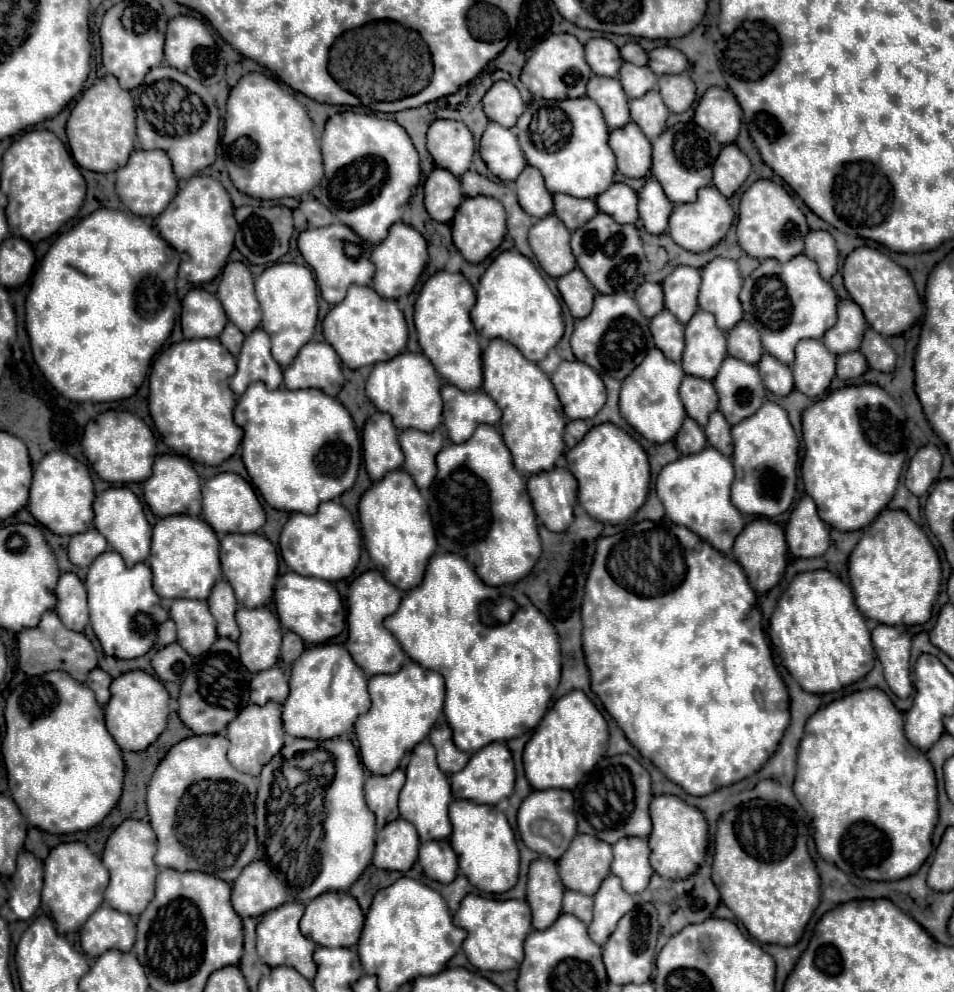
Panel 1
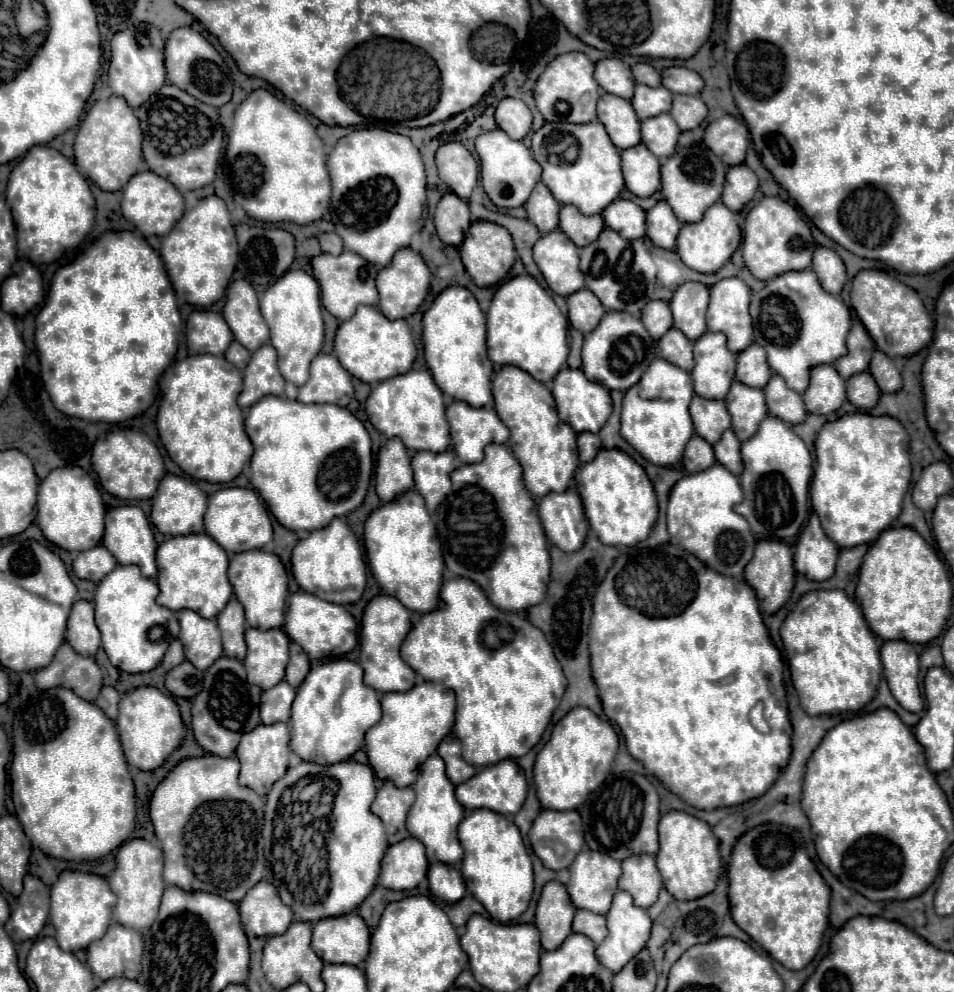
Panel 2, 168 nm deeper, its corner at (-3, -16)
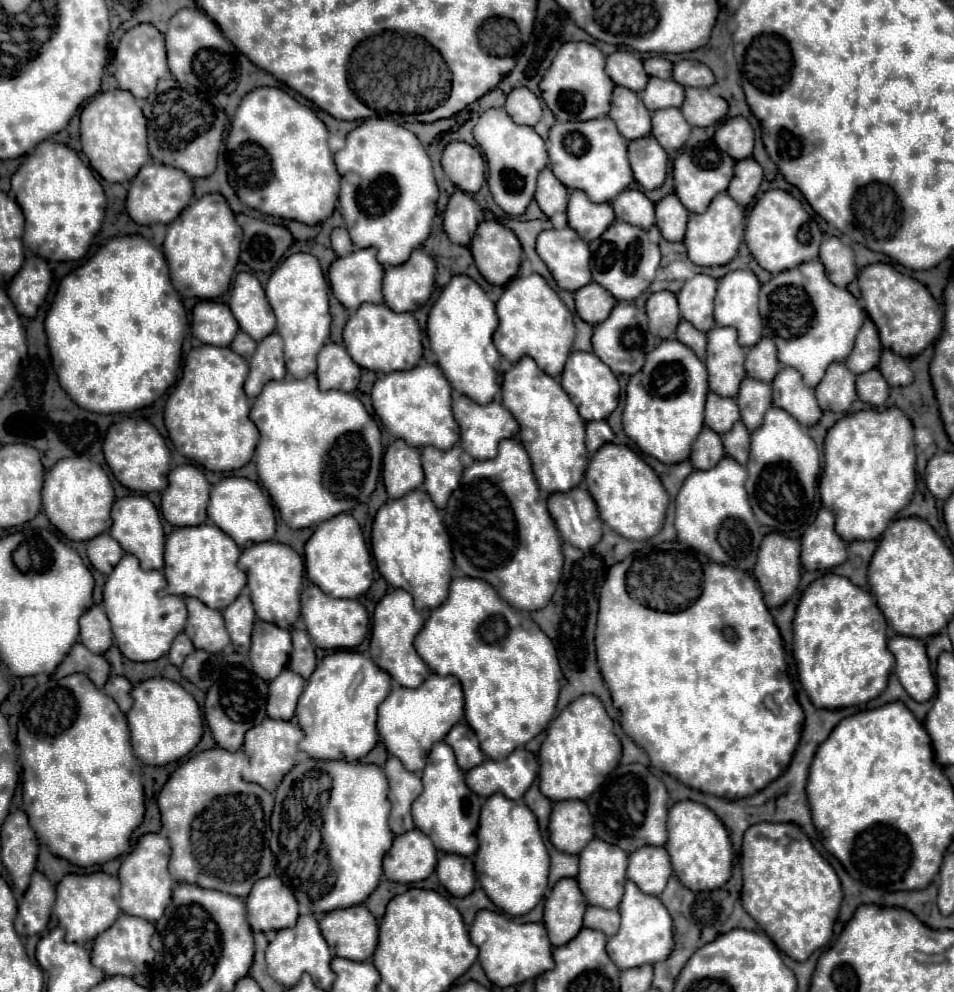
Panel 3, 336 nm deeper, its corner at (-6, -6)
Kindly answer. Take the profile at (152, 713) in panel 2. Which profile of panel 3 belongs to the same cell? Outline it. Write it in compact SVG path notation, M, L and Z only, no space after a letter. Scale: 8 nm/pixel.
M149 678L131 692L133 708L127 714L133 753L143 764L165 766L189 754L203 736L203 718L195 698L177 682L167 678Z

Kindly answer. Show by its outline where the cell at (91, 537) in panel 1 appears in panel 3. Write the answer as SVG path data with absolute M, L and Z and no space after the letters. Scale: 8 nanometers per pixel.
M99 534L87 542L87 556L99 572L111 574L111 570L119 564L119 558L123 556L123 548L109 534Z

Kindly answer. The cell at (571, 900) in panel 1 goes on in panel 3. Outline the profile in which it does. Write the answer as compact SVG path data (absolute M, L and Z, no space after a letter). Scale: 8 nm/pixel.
M589 906L583 924L587 928L599 930L605 936L615 934L615 930L619 930L619 910L607 910L607 908L599 908L599 906Z

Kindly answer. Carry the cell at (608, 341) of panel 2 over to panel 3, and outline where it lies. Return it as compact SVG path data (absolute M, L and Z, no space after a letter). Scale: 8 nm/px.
M617 304L605 322L595 326L593 352L613 370L613 374L635 374L641 370L645 356L655 348L657 338L647 326L647 314L631 304Z

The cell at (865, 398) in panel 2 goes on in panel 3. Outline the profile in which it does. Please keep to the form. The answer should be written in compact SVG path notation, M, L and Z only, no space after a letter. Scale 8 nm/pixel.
M869 370L867 374L857 376L857 394L863 402L871 406L881 406L889 398L889 386L879 370Z

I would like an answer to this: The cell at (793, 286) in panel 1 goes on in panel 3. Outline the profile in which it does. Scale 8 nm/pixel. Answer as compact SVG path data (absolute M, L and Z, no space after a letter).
M819 260L803 262L793 270L779 272L767 284L763 284L759 294L759 312L763 318L763 336L769 336L775 342L779 362L797 368L803 374L803 382L807 382L811 388L823 380L823 374L831 362L845 362L853 350L855 336L863 326L863 308L859 306L859 300L849 290L837 288L833 282L829 282Z

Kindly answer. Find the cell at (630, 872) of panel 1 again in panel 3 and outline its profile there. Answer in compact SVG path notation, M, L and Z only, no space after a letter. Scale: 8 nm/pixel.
M643 846L629 854L627 878L633 880L645 894L659 896L665 890L671 874L671 858L665 848Z

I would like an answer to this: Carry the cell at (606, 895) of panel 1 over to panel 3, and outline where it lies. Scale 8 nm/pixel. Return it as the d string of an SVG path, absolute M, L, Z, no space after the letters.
M635 882L625 884L625 894L619 904L621 912L621 928L615 936L607 940L607 954L615 962L617 968L627 970L627 968L637 968L643 964L657 964L663 962L671 956L673 952L673 920L663 906L663 902L657 896L643 894Z

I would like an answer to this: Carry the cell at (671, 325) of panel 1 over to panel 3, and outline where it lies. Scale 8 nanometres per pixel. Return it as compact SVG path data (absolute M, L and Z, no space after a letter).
M681 320L679 328L677 328L677 340L681 340L685 346L689 346L703 360L703 354L707 352L707 334L705 332L697 330L687 320Z

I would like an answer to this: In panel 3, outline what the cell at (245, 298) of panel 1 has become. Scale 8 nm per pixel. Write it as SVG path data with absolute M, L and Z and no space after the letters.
M251 272L237 274L229 298L229 308L235 314L241 330L251 334L255 342L263 340L275 330L275 314L265 298L261 282Z

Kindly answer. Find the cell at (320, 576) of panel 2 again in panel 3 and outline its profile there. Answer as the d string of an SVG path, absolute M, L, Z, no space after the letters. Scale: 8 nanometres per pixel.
M337 514L321 522L305 544L305 570L313 584L333 598L359 598L373 582L371 556L357 520L351 514Z

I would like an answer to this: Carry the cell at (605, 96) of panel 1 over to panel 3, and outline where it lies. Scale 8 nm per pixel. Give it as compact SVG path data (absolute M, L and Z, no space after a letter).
M615 86L609 118L627 140L651 134L651 112L643 106L643 102L639 102L639 94L629 88Z

